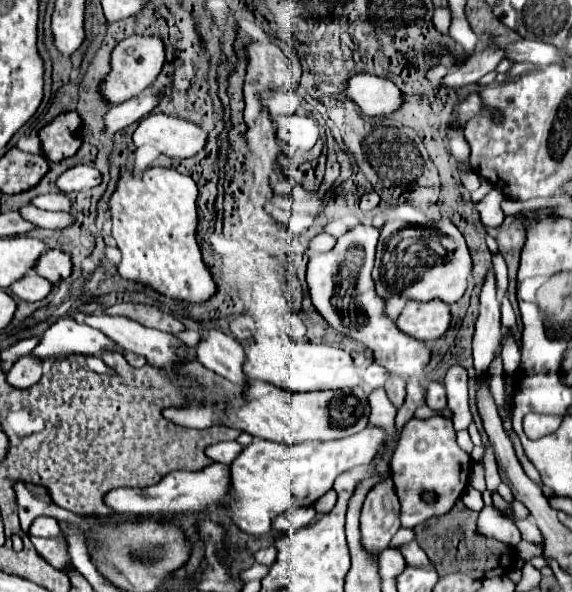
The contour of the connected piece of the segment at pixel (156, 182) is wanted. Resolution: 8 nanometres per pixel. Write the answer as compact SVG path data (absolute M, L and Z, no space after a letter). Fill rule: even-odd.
M150 168L142 174L142 178L134 178L130 172L120 178L116 192L112 194L110 200L110 212L112 212L112 236L122 252L122 262L118 266L118 272L124 280L144 284L162 296L190 304L208 302L216 294L216 282L208 266L204 264L202 252L196 242L196 226L198 226L198 212L194 208L196 198L198 198L198 188L194 180L176 170Z

